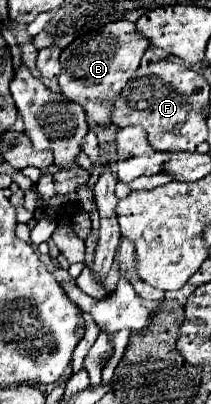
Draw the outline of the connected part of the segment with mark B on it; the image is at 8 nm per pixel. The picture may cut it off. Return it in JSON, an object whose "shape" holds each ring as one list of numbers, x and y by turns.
{"shape":[[115,21,93,31,93,35,77,37,69,47,61,51,63,71,57,81,63,97,67,101,79,103,87,115,87,121,107,129,107,121,111,121,113,113,113,103,119,99,119,93,137,71,147,47,147,39,137,35,135,23,131,21]]}

